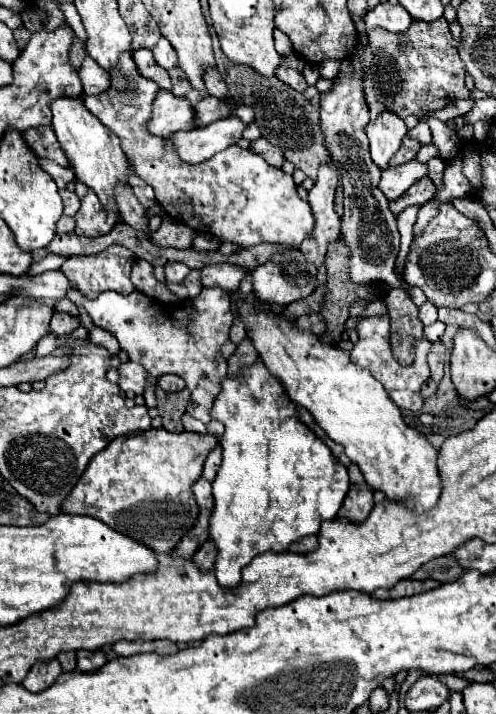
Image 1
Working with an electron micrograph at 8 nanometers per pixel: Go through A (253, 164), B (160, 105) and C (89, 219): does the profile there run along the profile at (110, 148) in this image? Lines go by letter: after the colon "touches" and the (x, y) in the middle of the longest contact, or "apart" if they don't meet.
A: touches (110, 131)
B: apart
C: touches (98, 197)

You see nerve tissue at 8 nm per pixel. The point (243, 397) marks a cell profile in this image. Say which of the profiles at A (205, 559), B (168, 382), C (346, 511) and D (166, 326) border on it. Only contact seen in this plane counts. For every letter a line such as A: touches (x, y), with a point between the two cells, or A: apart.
A: touches (217, 551)
B: apart
C: touches (342, 500)
D: touches (216, 396)

